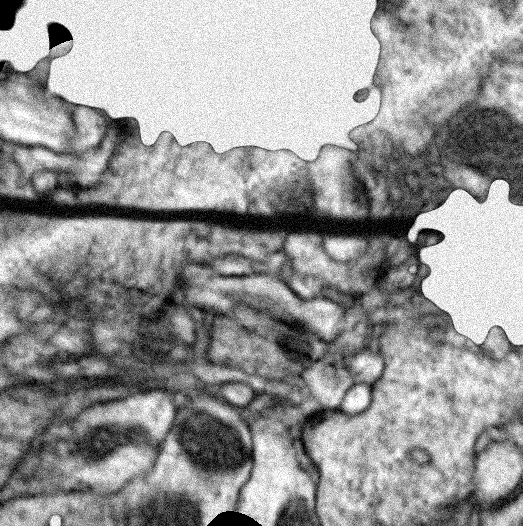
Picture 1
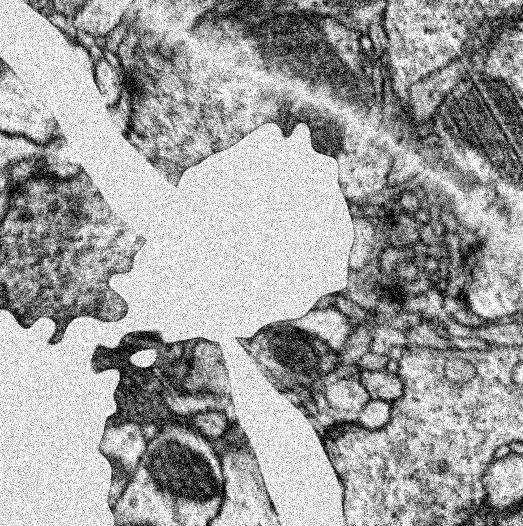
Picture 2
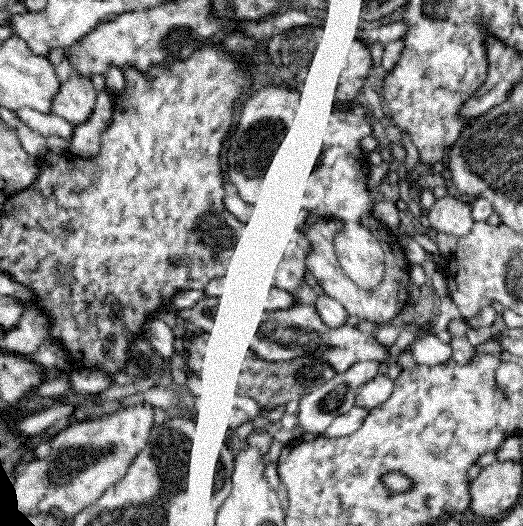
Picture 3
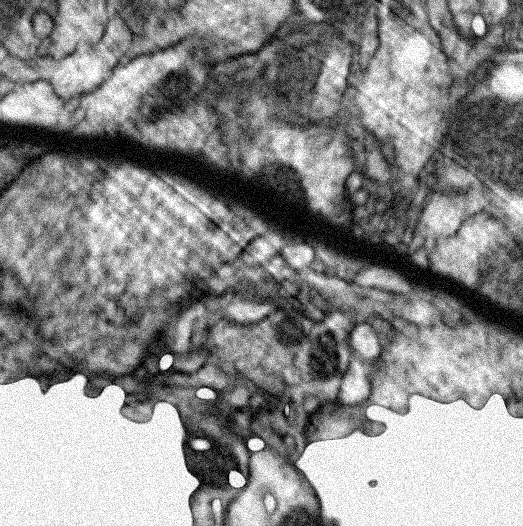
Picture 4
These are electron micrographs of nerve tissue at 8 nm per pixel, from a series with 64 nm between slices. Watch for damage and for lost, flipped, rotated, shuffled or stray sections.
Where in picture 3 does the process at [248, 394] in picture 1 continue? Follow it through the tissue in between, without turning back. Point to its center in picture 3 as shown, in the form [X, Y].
[234, 419]

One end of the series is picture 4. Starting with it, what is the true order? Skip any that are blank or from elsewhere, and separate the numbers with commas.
4, 3, 1, 2

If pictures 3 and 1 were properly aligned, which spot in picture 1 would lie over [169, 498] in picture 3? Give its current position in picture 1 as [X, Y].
[202, 485]

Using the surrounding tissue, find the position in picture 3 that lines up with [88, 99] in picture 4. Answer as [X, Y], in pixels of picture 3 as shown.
[68, 57]

